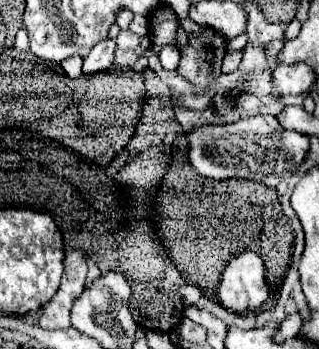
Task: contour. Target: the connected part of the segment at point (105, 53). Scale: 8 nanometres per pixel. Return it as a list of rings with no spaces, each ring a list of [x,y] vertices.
[[[105,39],[93,47],[93,51],[83,61],[83,73],[97,73],[107,71],[115,61],[115,49],[117,43],[113,39]]]

